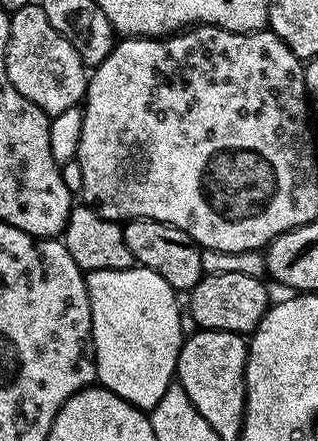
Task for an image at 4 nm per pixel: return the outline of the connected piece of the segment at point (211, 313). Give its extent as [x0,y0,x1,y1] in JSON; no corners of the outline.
[189,272,269,336]

